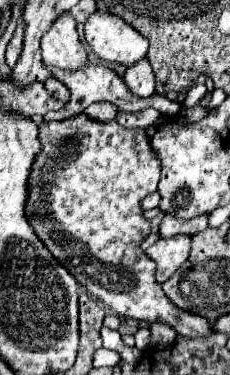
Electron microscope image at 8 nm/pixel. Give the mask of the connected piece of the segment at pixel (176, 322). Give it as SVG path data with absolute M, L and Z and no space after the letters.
M85 114L61 120L61 122L41 122L39 138L43 152L33 164L29 176L29 200L27 216L39 240L49 248L49 252L75 276L75 280L87 288L95 298L103 300L115 314L145 320L149 324L163 322L177 330L185 338L203 338L213 334L213 324L203 316L181 312L177 306L169 304L161 284L155 280L153 260L139 248L141 240L149 234L149 220L143 218L139 202L157 190L159 182L159 160L151 152L145 130L121 128L113 122L97 122Z

